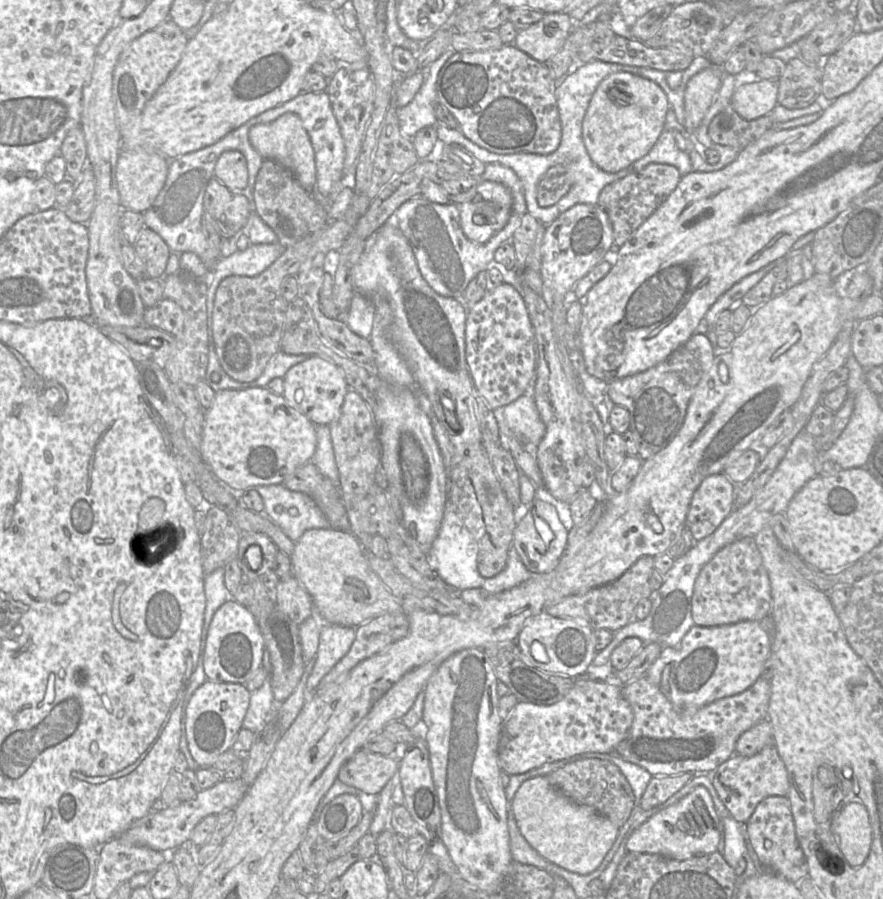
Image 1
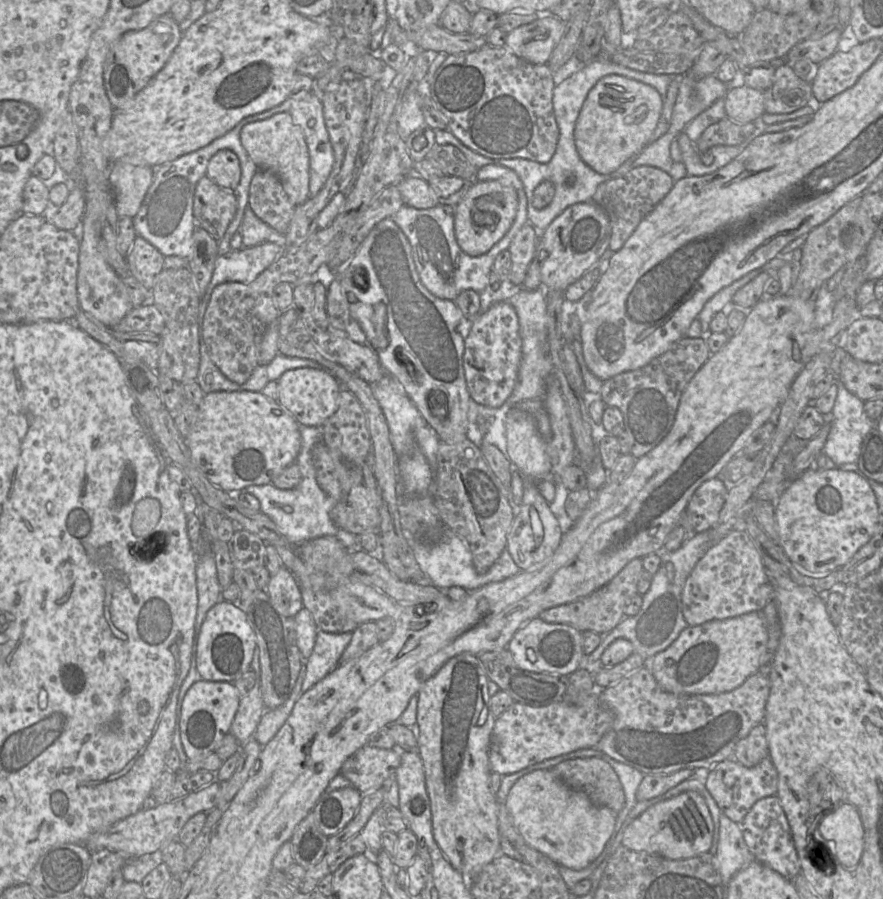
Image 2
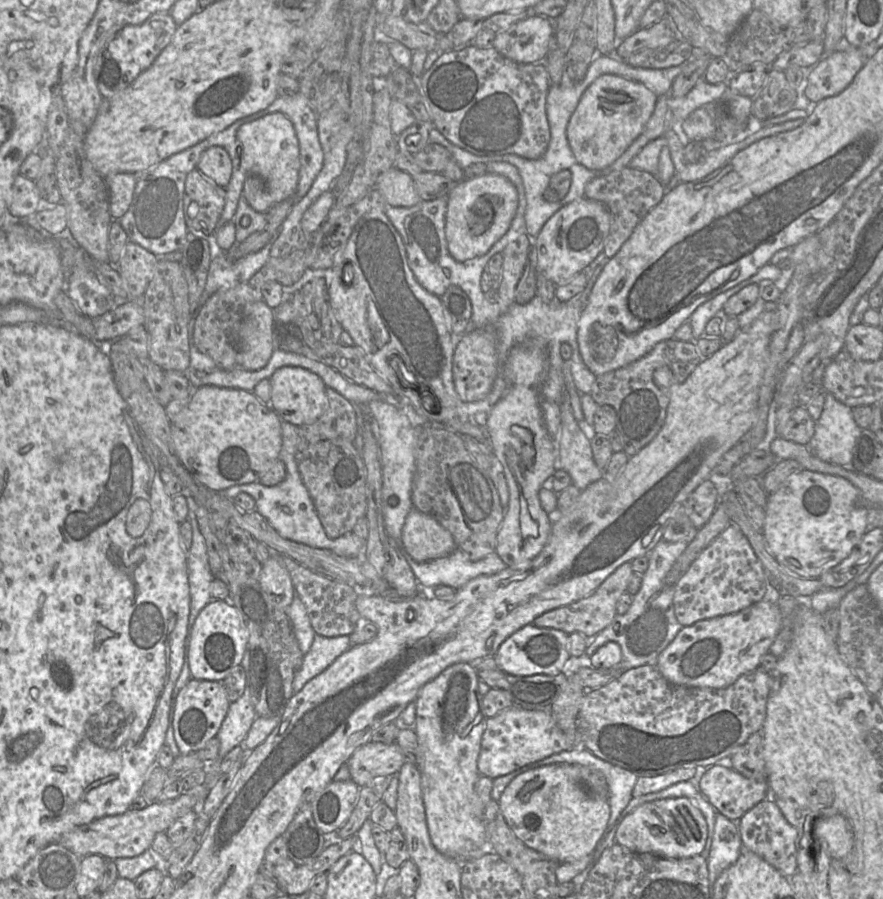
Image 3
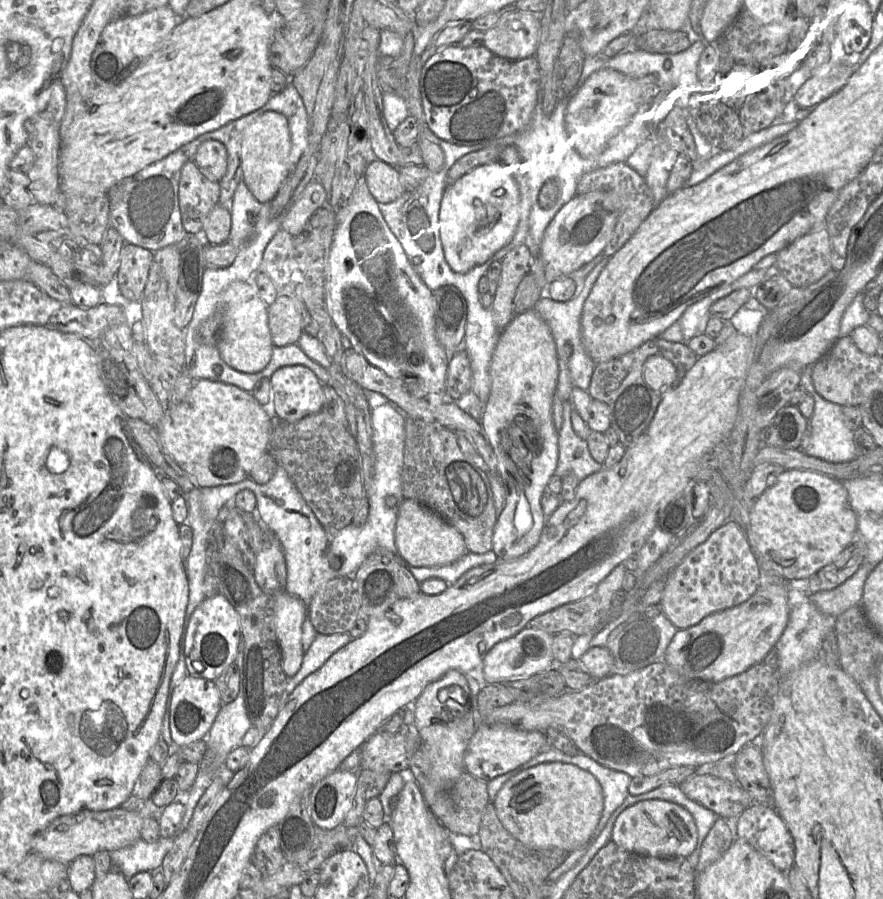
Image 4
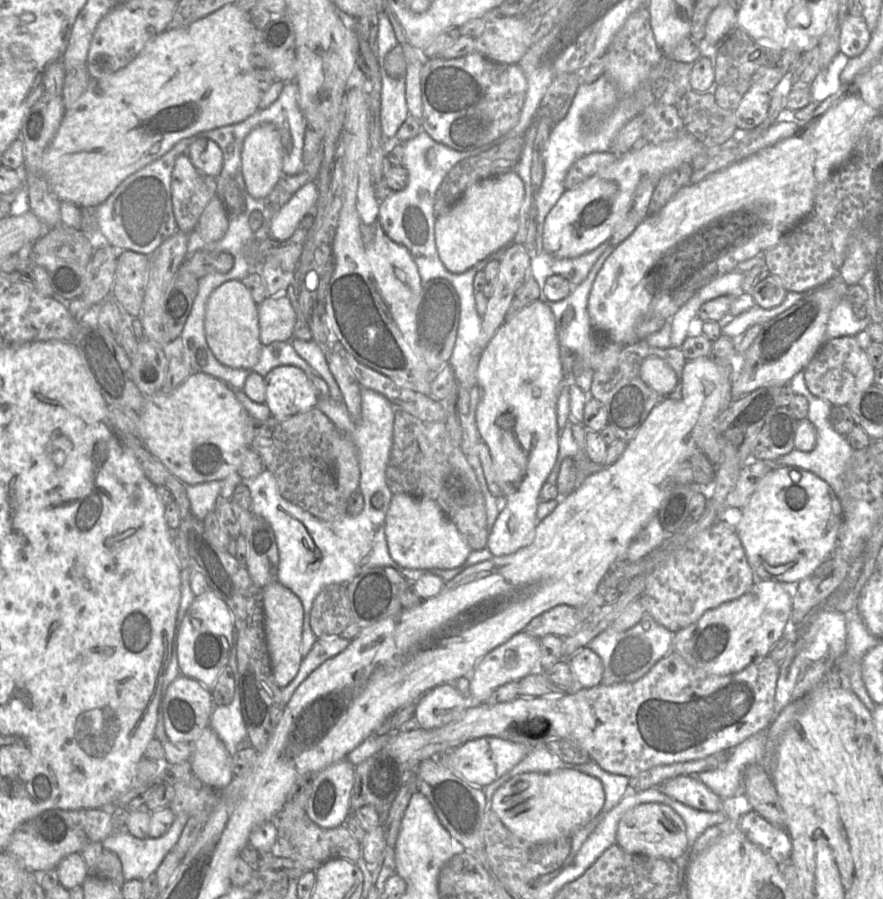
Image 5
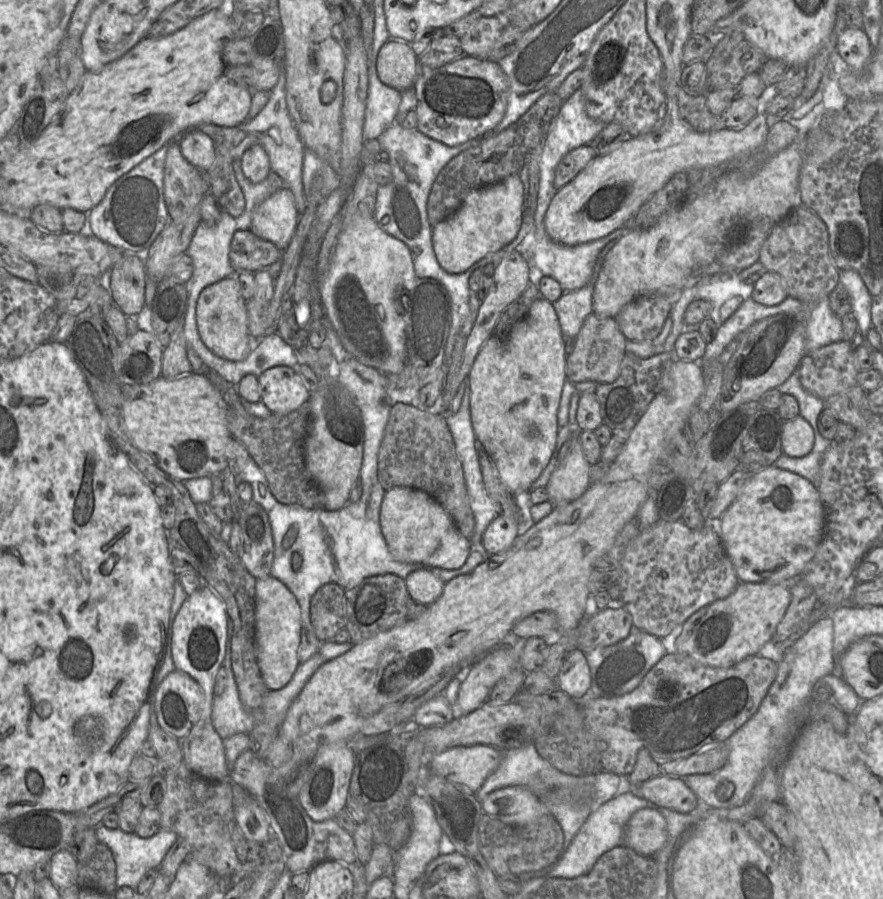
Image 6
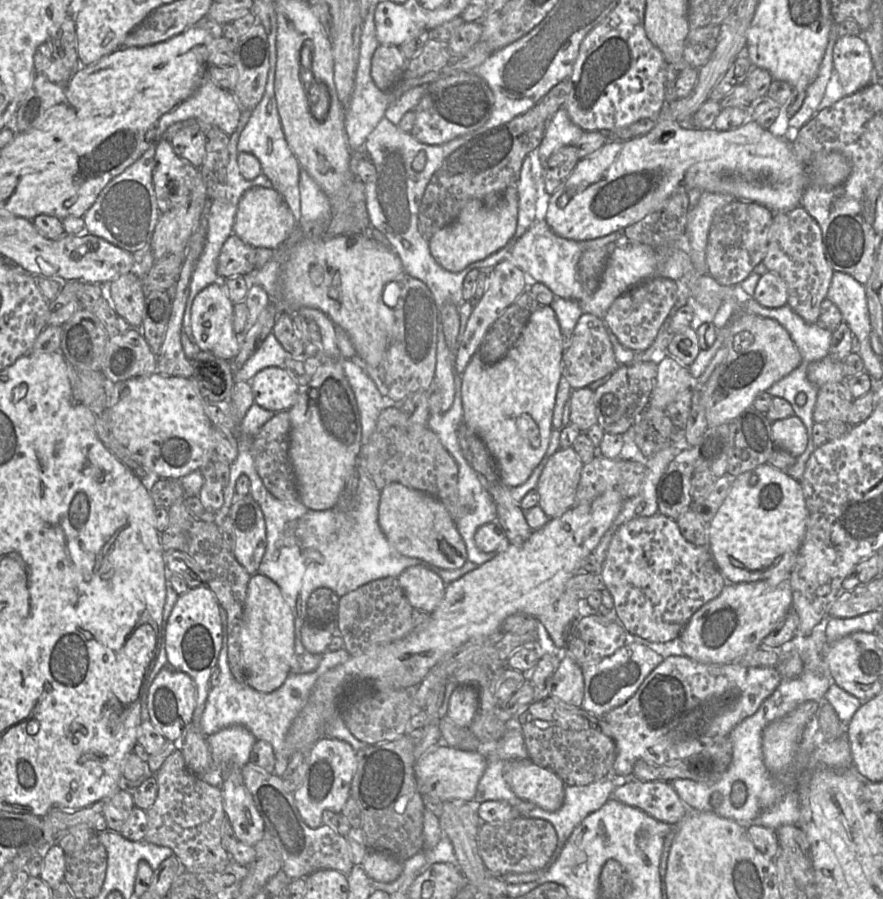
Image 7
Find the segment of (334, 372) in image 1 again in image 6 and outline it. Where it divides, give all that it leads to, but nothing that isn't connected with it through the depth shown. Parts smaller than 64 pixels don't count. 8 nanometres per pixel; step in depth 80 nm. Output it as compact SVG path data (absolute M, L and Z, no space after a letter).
M275 366L258 377L261 401L273 414L286 414L306 405L310 391L293 367Z

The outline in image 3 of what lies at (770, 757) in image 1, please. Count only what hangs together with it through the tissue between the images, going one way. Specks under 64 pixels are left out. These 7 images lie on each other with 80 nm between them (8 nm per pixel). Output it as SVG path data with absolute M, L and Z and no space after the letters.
M714 764L696 781L701 794L718 813L738 822L760 801L770 796L768 782L746 778L732 767Z

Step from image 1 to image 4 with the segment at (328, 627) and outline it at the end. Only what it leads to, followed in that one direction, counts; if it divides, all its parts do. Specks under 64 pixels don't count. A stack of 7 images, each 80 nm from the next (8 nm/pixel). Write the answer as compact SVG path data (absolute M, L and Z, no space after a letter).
M348 633L316 635L311 646L304 653L300 669L288 679L287 692L291 694L305 678L321 668L334 653L346 646L351 639Z

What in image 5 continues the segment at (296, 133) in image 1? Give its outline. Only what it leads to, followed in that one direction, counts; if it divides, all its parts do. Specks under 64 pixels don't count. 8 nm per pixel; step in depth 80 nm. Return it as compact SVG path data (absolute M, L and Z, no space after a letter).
M271 123L254 128L244 139L241 152L241 172L248 192L255 198L268 196L283 176L283 146L278 129Z

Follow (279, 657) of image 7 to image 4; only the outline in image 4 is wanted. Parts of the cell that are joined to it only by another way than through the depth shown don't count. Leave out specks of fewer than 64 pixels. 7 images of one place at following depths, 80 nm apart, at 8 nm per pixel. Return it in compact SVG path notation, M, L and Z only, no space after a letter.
M285 590L273 595L273 605L283 671L291 678L300 669L305 653L301 641L305 605L298 597L290 595Z

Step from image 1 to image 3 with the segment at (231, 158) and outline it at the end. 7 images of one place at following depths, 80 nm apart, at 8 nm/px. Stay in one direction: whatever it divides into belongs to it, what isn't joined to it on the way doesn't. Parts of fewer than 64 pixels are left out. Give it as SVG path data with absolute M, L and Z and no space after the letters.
M221 146L206 149L197 165L205 178L225 188L232 174L232 162L228 152Z

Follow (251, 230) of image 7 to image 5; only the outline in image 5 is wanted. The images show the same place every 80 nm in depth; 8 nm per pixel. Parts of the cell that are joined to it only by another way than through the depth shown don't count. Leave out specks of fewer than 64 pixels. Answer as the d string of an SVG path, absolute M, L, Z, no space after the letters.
M316 180L310 181L299 188L271 219L269 225L270 237L276 240L287 240L306 216L313 214L315 217L318 196Z

